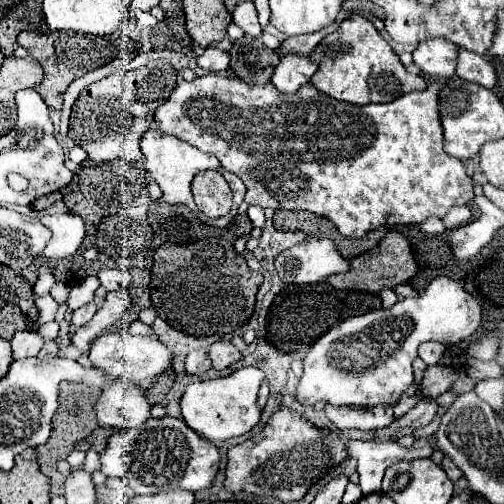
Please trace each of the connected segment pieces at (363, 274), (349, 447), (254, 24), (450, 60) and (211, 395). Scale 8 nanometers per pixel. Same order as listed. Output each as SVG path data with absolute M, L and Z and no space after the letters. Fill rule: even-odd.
M391 231L385 239L381 239L381 243L375 249L349 259L349 263L351 263L351 267L347 273L339 273L339 275L329 277L329 283L335 289L357 289L357 291L379 293L383 287L393 289L401 283L407 283L417 273L417 263L413 259L409 241L397 231Z
M349 439L345 443L345 451L349 459L357 461L357 471L363 475L363 483L359 483L363 495L379 491L385 469L403 459L419 459L431 457L433 447L427 441L415 441L411 449L401 449L397 443L373 443L373 441L357 441Z
M245 1L245 3L239 3L235 7L235 11L233 11L233 23L237 27L241 27L251 37L259 37L261 35L261 25L257 21L257 11L255 11L253 1Z
M427 39L413 51L413 63L431 77L453 77L457 63L457 45L445 39Z
M241 367L235 373L209 381L195 381L181 397L181 413L185 423L209 441L225 441L249 433L261 419L269 397L269 381L257 367Z

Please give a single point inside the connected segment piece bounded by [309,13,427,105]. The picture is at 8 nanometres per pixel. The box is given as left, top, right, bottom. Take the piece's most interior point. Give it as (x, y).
(356, 65)

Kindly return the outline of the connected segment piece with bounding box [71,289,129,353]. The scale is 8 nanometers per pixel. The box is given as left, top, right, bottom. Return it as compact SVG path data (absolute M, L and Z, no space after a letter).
M119 289L119 291L107 293L103 307L93 315L93 319L73 333L73 337L71 337L73 345L81 353L87 353L89 351L89 343L93 343L93 339L103 335L103 331L107 327L111 327L115 321L119 321L123 317L123 313L127 311L127 307L129 307L127 289Z

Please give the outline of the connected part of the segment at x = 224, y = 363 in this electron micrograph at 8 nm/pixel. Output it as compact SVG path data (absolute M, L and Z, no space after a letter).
M215 341L209 345L209 359L213 369L227 369L241 359L241 353L229 341Z

